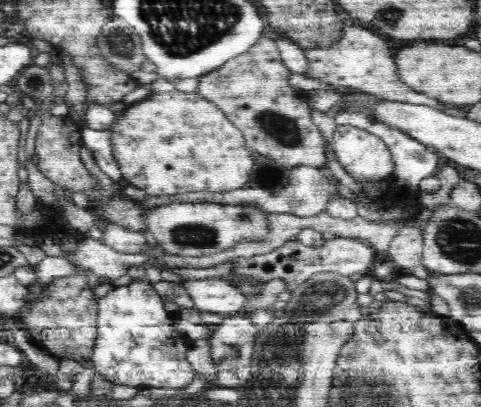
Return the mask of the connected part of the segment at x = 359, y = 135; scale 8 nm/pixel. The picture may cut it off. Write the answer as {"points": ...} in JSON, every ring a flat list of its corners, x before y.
{"points":[[338,125,331,145,338,162,353,178,389,177,396,168,388,146,362,128]]}

